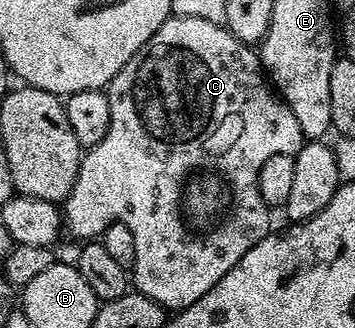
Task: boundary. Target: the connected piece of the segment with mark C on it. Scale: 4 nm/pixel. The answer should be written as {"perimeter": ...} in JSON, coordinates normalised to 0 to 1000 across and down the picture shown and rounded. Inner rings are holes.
{"perimeter":[[[479,49],[434,107],[428,128],[417,162],[397,180],[400,204],[389,213],[377,265],[358,287],[313,308],[310,387],[296,421],[285,421],[239,460],[208,579],[180,619],[180,677],[192,701],[197,689],[200,707],[231,726],[228,732],[273,729],[318,677],[361,683],[361,695],[372,695],[372,720],[383,720],[383,793],[372,814],[380,881],[470,948],[510,951],[561,921],[597,878],[608,878],[608,866],[620,866],[620,854],[631,854],[631,841],[642,841],[642,829],[670,811],[670,799],[704,756],[763,710],[766,640],[738,607],[727,570],[732,512],[744,512],[744,494],[766,476],[837,470],[839,454],[856,442],[856,424],[845,378],[834,378],[834,354],[823,354],[823,329],[811,329],[811,317],[794,308],[755,247],[730,168],[718,155],[713,165],[704,155],[713,149],[651,104],[634,76],[589,70],[586,61],[563,55]]]}

